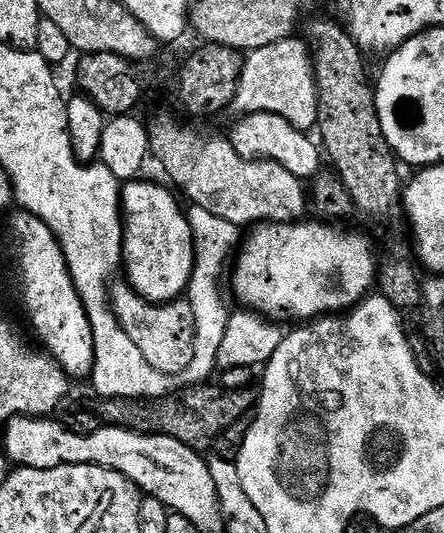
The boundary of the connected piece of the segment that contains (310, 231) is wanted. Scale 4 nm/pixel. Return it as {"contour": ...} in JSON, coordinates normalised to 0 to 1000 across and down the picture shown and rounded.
{"contour":[[[691,417],[586,418],[563,435],[568,441],[559,448],[554,443],[545,450],[516,531],[529,537],[529,553],[547,567],[541,570],[550,578],[613,602],[707,602],[721,595],[779,587],[838,552],[849,531],[849,471],[836,465],[833,452],[809,433],[770,433],[764,428],[770,424],[743,417]]]}

